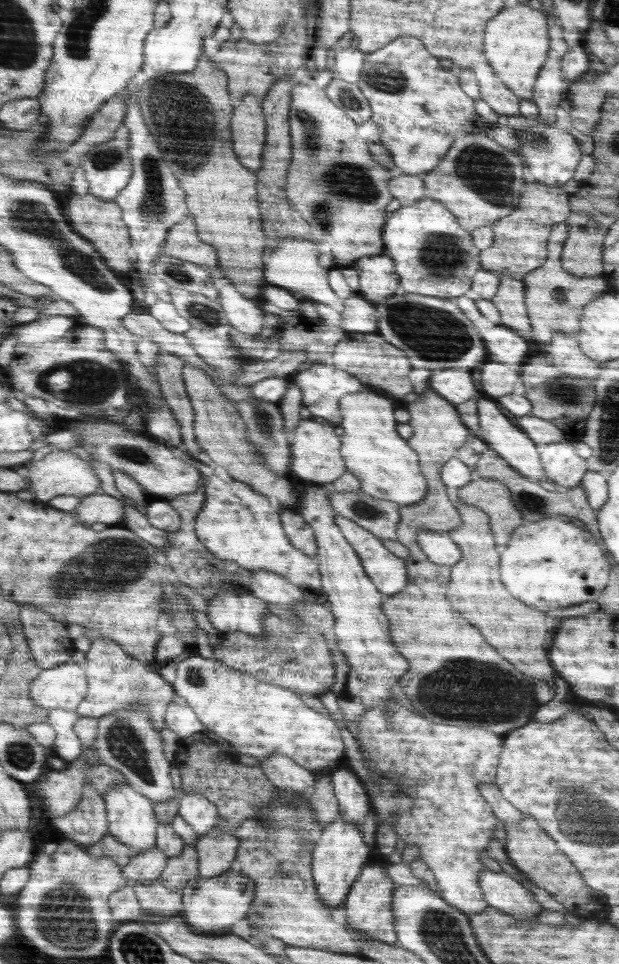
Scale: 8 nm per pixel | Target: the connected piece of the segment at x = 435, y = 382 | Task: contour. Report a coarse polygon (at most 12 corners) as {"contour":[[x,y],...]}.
{"contour":[[456,368],[434,370],[430,388],[456,404],[476,394],[472,378]]}

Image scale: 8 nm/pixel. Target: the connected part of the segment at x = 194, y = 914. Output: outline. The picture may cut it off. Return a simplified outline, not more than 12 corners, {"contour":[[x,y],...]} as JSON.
{"contour":[[226,870],[192,878],[182,915],[196,934],[230,933],[255,882]]}

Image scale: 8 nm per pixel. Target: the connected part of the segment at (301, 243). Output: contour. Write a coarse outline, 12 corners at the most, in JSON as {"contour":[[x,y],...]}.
{"contour":[[298,236],[263,254],[267,284],[342,313],[316,240]]}

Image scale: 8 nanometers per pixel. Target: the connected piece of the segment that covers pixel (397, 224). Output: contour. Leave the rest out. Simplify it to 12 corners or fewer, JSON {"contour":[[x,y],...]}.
{"contour":[[424,196],[383,232],[402,290],[458,298],[480,270],[471,232]]}

